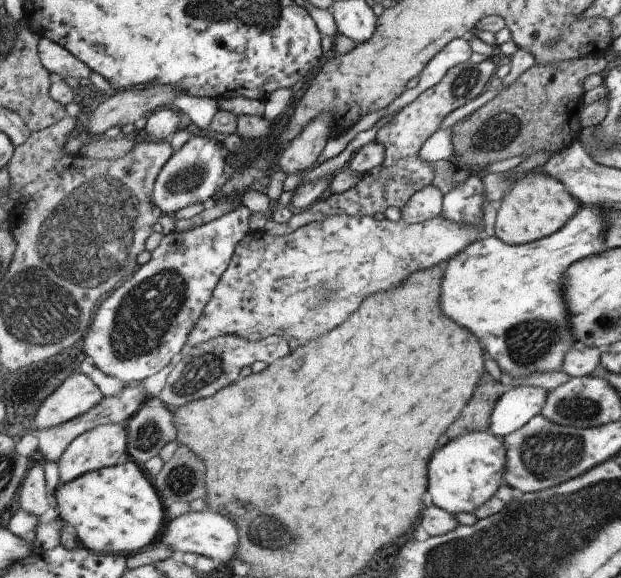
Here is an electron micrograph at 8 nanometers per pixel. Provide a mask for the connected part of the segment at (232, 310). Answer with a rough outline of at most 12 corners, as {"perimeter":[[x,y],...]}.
{"perimeter":[[326,215],[250,231],[186,350],[301,344],[483,236]]}

